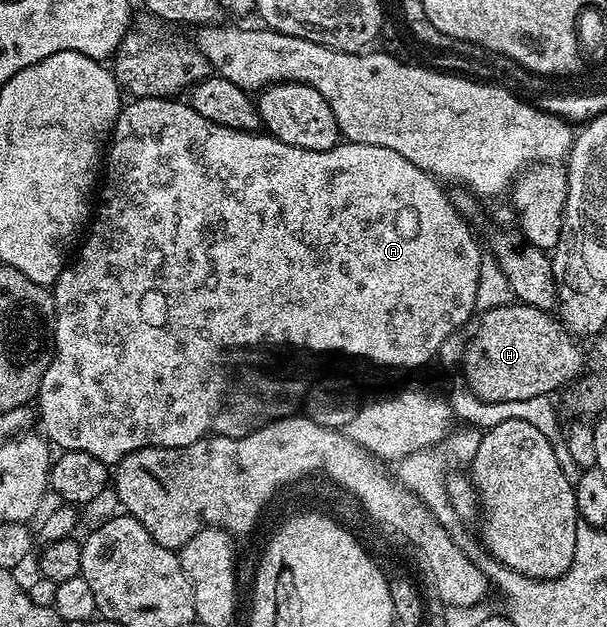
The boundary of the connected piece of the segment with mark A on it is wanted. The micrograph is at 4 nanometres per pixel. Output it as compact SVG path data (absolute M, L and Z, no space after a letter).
M132 98L132 99L131 99L131 100L130 100L130 102L131 102L131 104L129 104L129 105L128 105L128 107L127 107L127 104L126 104L126 106L124 106L124 107L123 107L123 108L122 108L122 110L120 110L120 112L119 112L119 116L118 116L118 117L117 117L117 121L116 121L116 122L115 122L115 129L114 129L114 131L112 131L112 132L111 132L111 138L110 138L110 140L109 140L109 150L108 150L108 151L107 151L107 152L106 152L106 155L105 155L105 174L104 174L104 175L103 175L103 176L102 176L102 179L101 179L101 186L100 186L100 187L99 187L99 188L98 188L98 191L97 191L97 206L96 206L96 207L95 207L95 208L94 208L94 211L93 211L93 218L92 218L92 219L91 219L91 220L90 220L90 223L89 223L89 230L88 230L88 231L87 231L87 232L86 232L86 235L85 235L85 238L84 238L84 239L83 239L83 240L82 240L82 243L81 243L81 246L80 246L80 247L79 247L79 248L78 248L78 251L77 251L77 254L76 254L76 255L75 255L75 256L74 256L74 258L72 258L72 259L71 259L71 260L70 260L70 262L68 262L68 264L67 264L67 266L66 266L66 267L64 267L64 269L63 269L63 271L62 271L62 272L61 272L61 273L60 273L60 274L59 274L59 280L57 280L57 282L56 282L56 283L55 283L55 284L53 284L53 294L54 294L54 296L55 296L55 353L54 353L54 355L52 355L52 357L51 357L51 364L50 364L50 365L49 365L49 369L45 369L45 377L44 377L44 378L43 378L43 380L42 380L42 381L41 381L41 385L40 385L40 386L39 386L39 393L38 393L38 396L37 396L37 404L38 404L38 403L39 403L39 411L38 411L38 407L37 407L37 423L40 423L40 425L41 425L41 426L43 426L43 428L41 428L41 431L42 431L42 434L43 434L43 435L44 435L44 436L46 436L46 438L47 438L47 439L48 439L48 440L50 440L50 442L51 442L51 443L52 443L52 444L54 444L54 446L55 446L55 447L56 447L56 448L58 448L58 447L57 447L57 446L59 446L59 448L58 448L58 450L59 450L59 451L60 451L60 452L64 452L64 451L80 451L80 452L81 452L81 453L89 453L89 457L97 457L97 461L101 461L101 462L102 462L102 463L105 463L105 464L108 464L108 465L114 465L114 464L116 464L116 463L120 463L120 461L122 461L122 460L123 460L123 458L124 458L124 457L126 457L126 456L127 456L127 455L128 455L128 454L129 454L129 453L133 453L133 452L134 452L134 451L136 451L136 450L137 450L137 449L145 449L145 448L146 448L146 447L184 447L184 446L185 446L185 445L193 445L193 441L197 441L197 440L198 440L198 439L205 439L205 438L207 438L207 436L208 436L208 435L233 435L233 436L236 436L236 435L248 435L248 433L250 433L250 432L251 432L251 431L254 431L254 430L255 430L255 428L256 428L256 427L262 427L262 426L263 426L263 424L264 424L264 423L272 423L272 421L274 421L274 419L282 419L282 418L283 418L283 416L285 416L285 415L289 415L289 414L292 414L292 412L294 412L294 411L295 411L295 410L296 410L296 408L298 408L298 407L295 407L295 406L297 406L297 405L298 405L298 403L299 403L299 406L300 406L300 403L301 403L301 400L302 400L302 399L303 399L303 398L304 398L304 396L306 396L306 394L307 394L307 392L308 392L308 390L309 390L309 382L308 382L308 383L307 383L307 374L309 374L309 373L310 373L310 371L311 371L311 370L313 370L313 369L314 369L314 367L315 367L315 366L317 366L317 365L318 365L318 363L319 363L319 362L321 362L321 361L322 361L322 359L335 359L335 358L339 358L339 359L344 359L344 361L345 361L345 362L347 362L347 363L356 363L356 365L357 365L357 366L359 366L359 367L372 367L372 369L373 369L373 370L375 370L375 371L415 371L415 370L417 370L417 369L418 369L418 367L423 367L423 366L425 366L425 365L426 365L426 363L427 363L427 362L429 362L429 361L430 361L430 359L431 359L431 361L432 361L432 360L434 360L434 359L435 359L435 358L436 358L436 355L437 355L437 353L438 353L438 350L439 350L439 349L441 349L441 343L442 343L442 342L443 342L443 341L444 341L444 339L445 339L445 337L449 337L449 335L450 335L450 334L453 334L453 333L455 333L455 332L458 332L458 331L459 331L459 330L460 330L460 329L463 329L463 328L466 328L466 327L465 327L465 325L466 325L466 323L467 323L467 322L469 322L469 323L468 323L468 324L470 324L470 323L471 323L471 322L472 322L472 319L471 319L471 311L472 311L472 312L473 312L473 300L474 300L474 298L475 298L475 290L476 290L476 289L477 289L477 287L478 287L478 275L479 275L479 266L480 266L480 265L481 265L481 261L482 261L482 257L483 257L483 255L484 255L484 252L483 252L483 251L482 251L482 250L481 250L481 249L479 249L479 243L478 243L478 241L477 241L477 240L475 240L475 235L474 235L474 233L473 233L473 232L471 232L471 229L470 229L470 227L471 227L471 225L470 225L470 224L469 224L469 223L468 223L468 220L466 220L466 219L464 219L464 218L463 218L463 216L462 216L462 215L460 215L460 213L459 213L459 211L458 211L458 210L456 210L456 208L455 208L455 204L454 204L454 202L453 202L453 199L452 199L452 196L451 196L451 195L450 195L450 194L448 194L448 195L446 195L446 193L445 193L445 192L443 192L443 191L442 191L442 189L443 189L443 190L444 190L444 188L443 188L443 187L442 187L442 186L441 186L441 183L440 183L440 180L438 180L438 179L436 179L436 178L435 178L435 176L433 176L433 175L431 175L431 174L430 174L430 173L429 173L429 172L428 172L428 171L423 171L423 170L422 170L422 169L420 169L420 167L418 167L418 166L417 166L417 165L413 165L413 161L409 161L409 160L408 160L408 159L406 159L406 158L405 158L405 157L401 157L401 153L393 153L393 149L381 149L381 145L361 145L361 144L360 144L360 143L349 143L349 142L346 142L346 141L340 141L340 142L338 142L338 143L336 143L336 145L335 145L335 147L334 147L334 148L333 148L333 149L325 149L325 150L324 150L324 151L310 151L310 150L309 150L309 149L297 149L297 148L296 148L296 147L294 147L294 146L293 146L293 145L285 145L285 141L281 141L281 140L280 140L280 139L275 139L275 138L274 138L274 137L273 137L273 136L272 136L272 135L269 135L269 134L266 134L266 133L260 133L260 132L259 132L259 131L238 131L238 130L237 130L237 129L229 129L229 128L228 128L228 127L226 127L226 126L225 126L225 125L217 125L217 124L216 124L216 123L214 123L214 122L213 122L213 121L209 121L209 120L208 120L208 119L206 119L206 118L205 118L205 117L201 117L201 113L197 113L197 112L196 112L196 111L195 111L195 110L194 110L194 109L192 109L192 107L191 107L191 106L190 106L190 105L188 105L188 104L187 104L187 103L186 103L186 102L183 102L183 101L180 101L180 100L179 100L179 99L178 99L178 98L174 98L174 99L136 99L136 98Z

